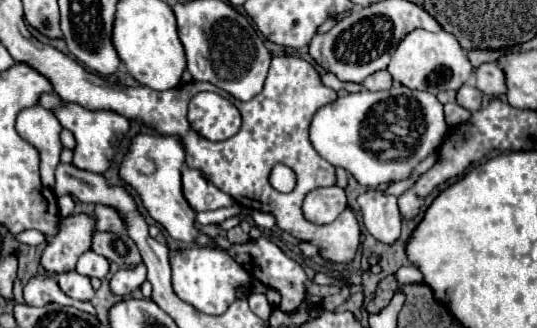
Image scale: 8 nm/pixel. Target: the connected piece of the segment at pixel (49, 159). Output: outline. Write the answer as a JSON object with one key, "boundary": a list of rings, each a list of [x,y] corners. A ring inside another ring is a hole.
{"boundary":[[[43,106],[25,108],[17,116],[17,132],[31,142],[41,154],[41,182],[45,188],[55,188],[55,168],[59,164],[61,142],[57,136],[57,118]]]}

